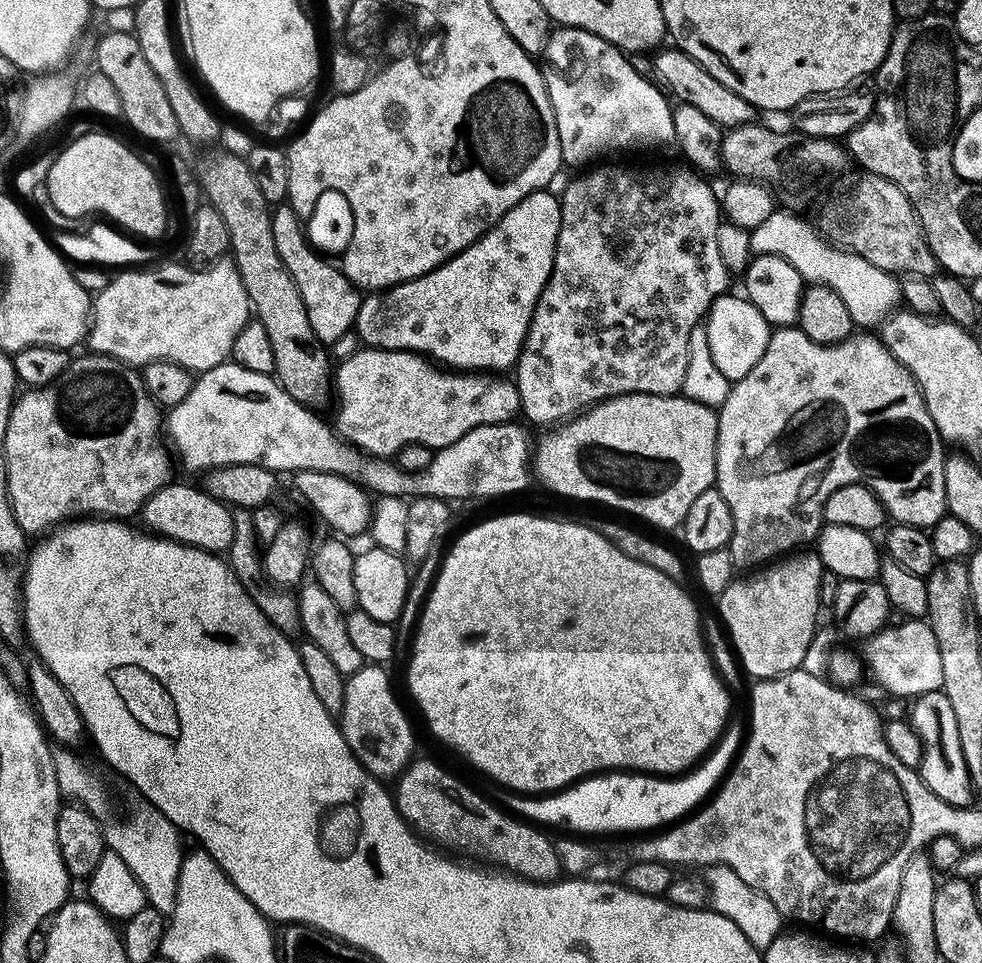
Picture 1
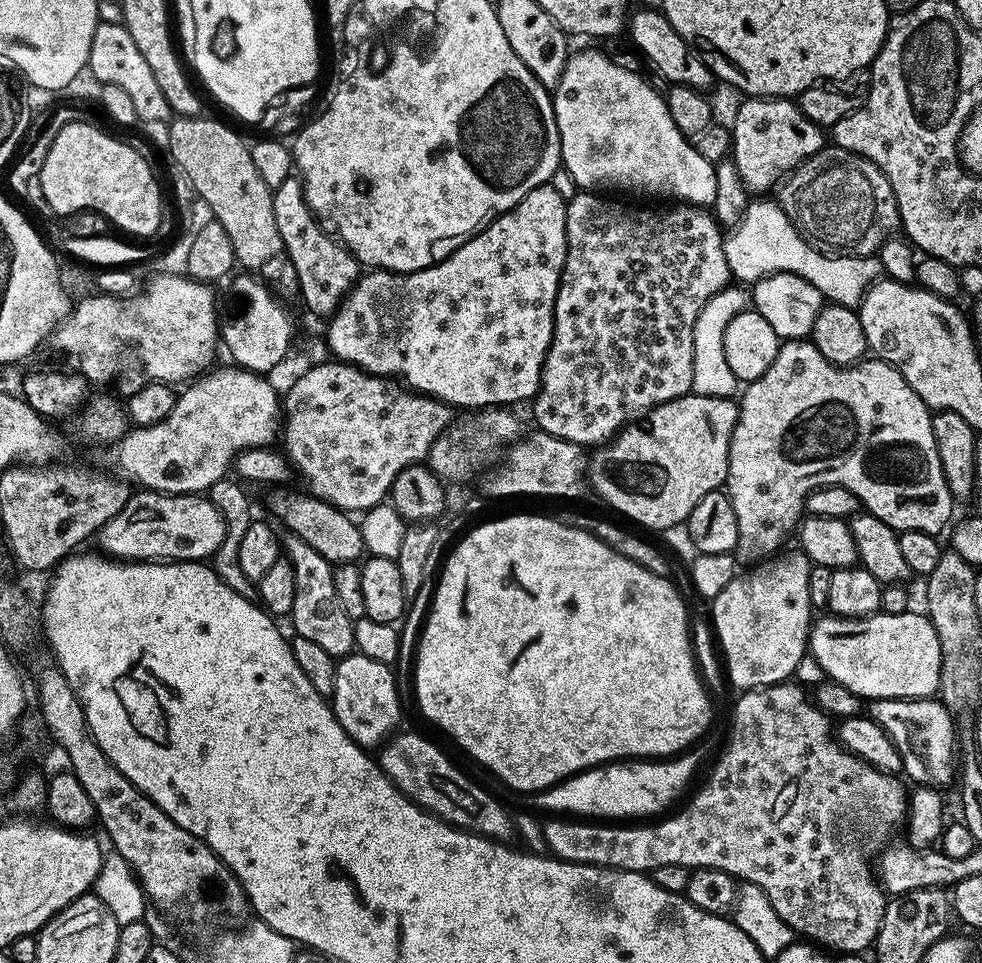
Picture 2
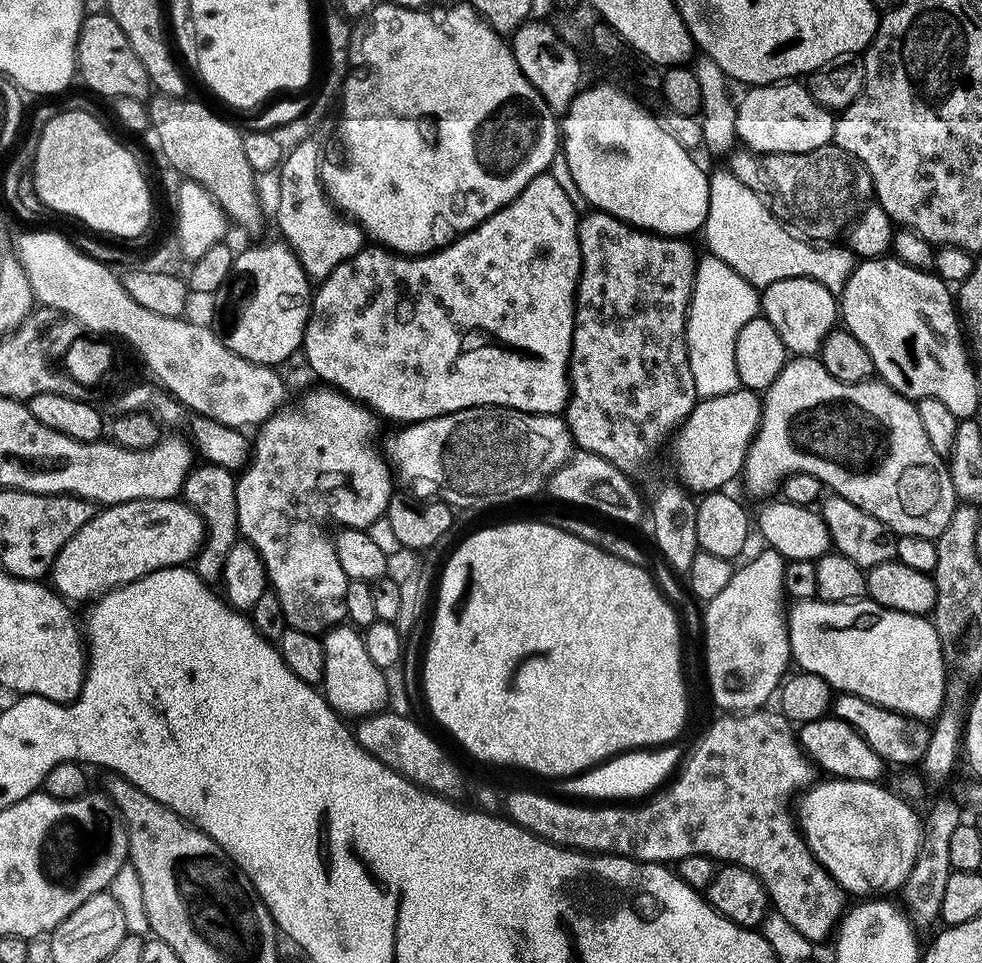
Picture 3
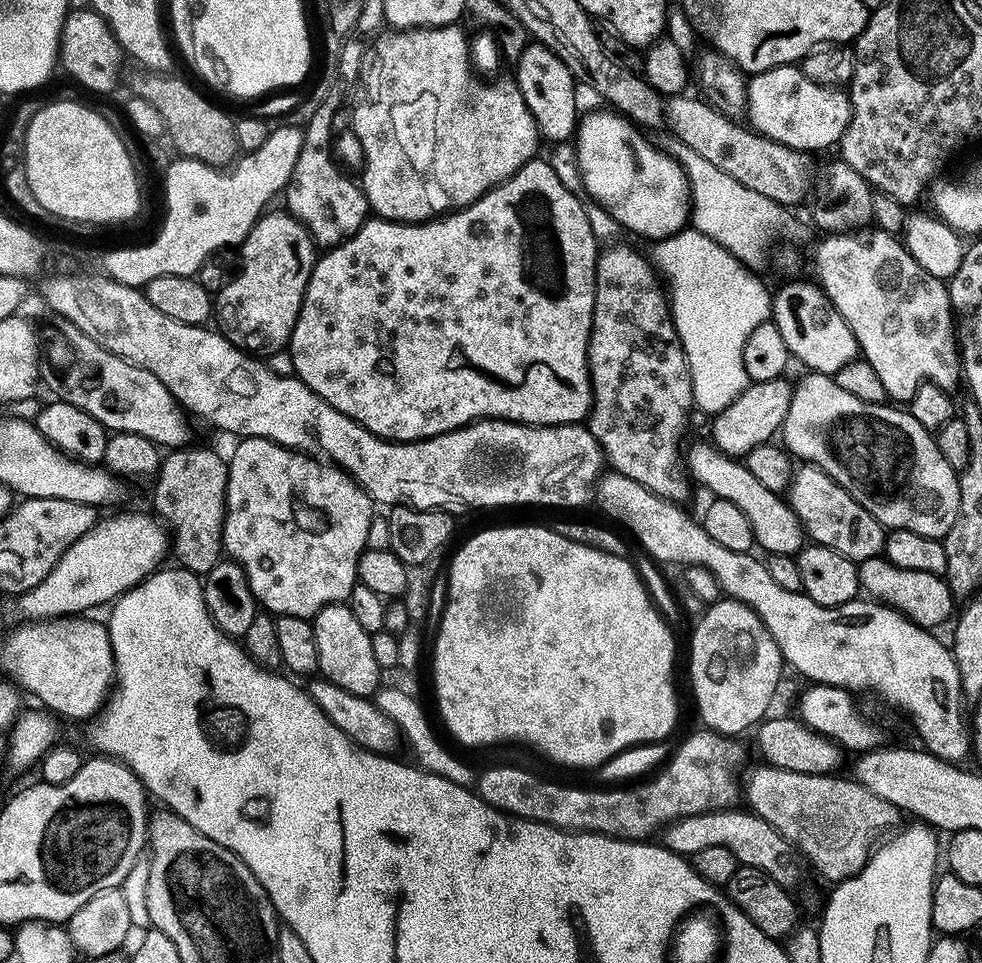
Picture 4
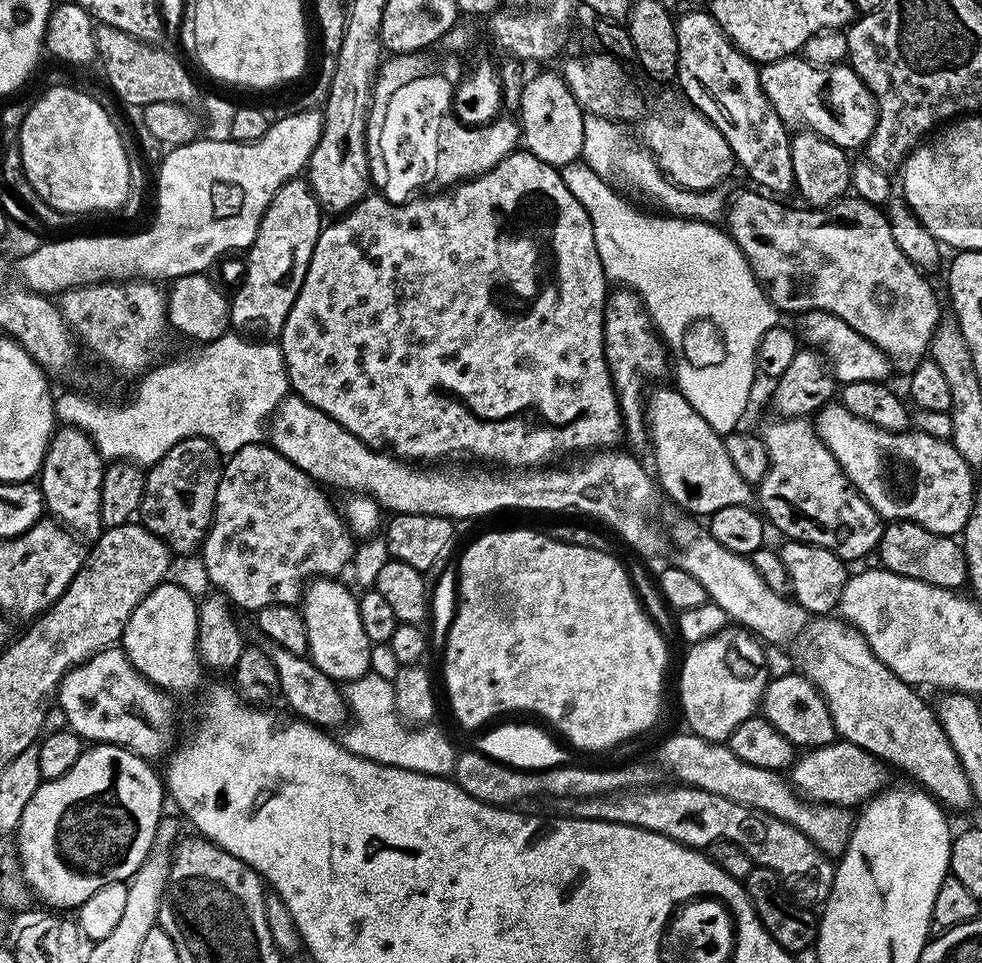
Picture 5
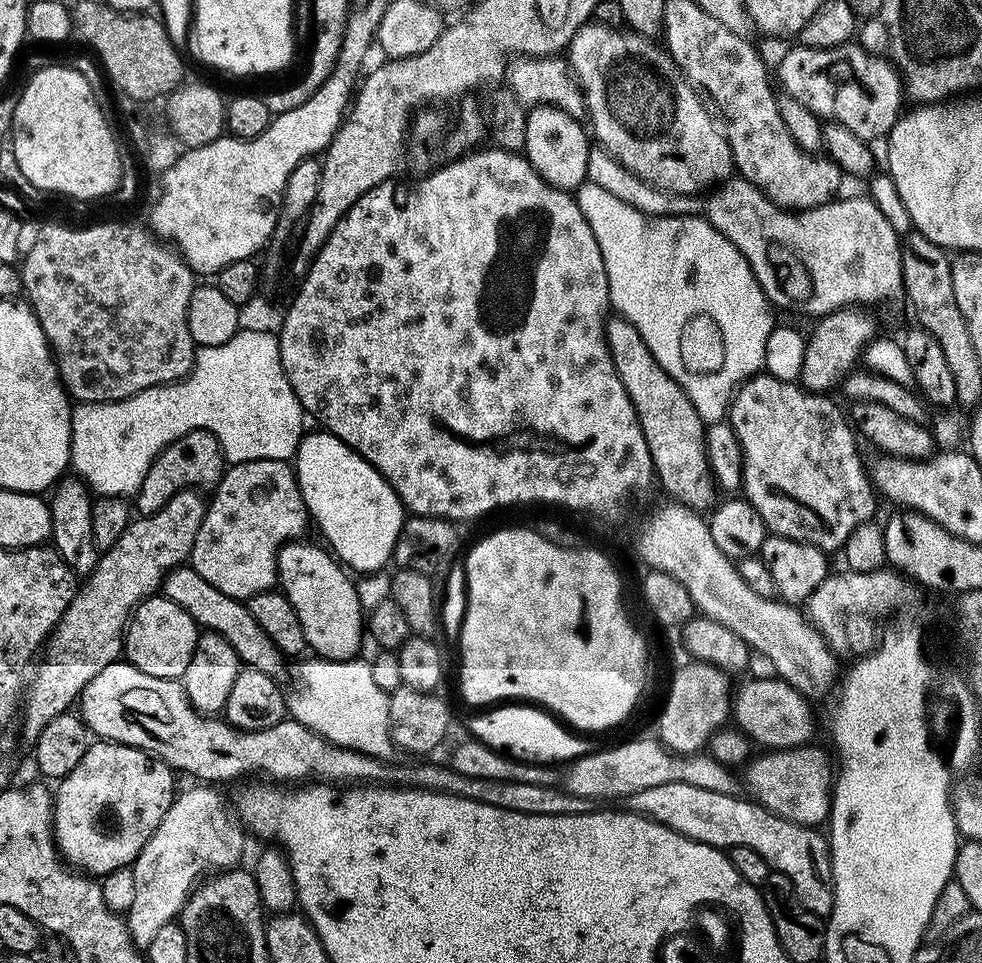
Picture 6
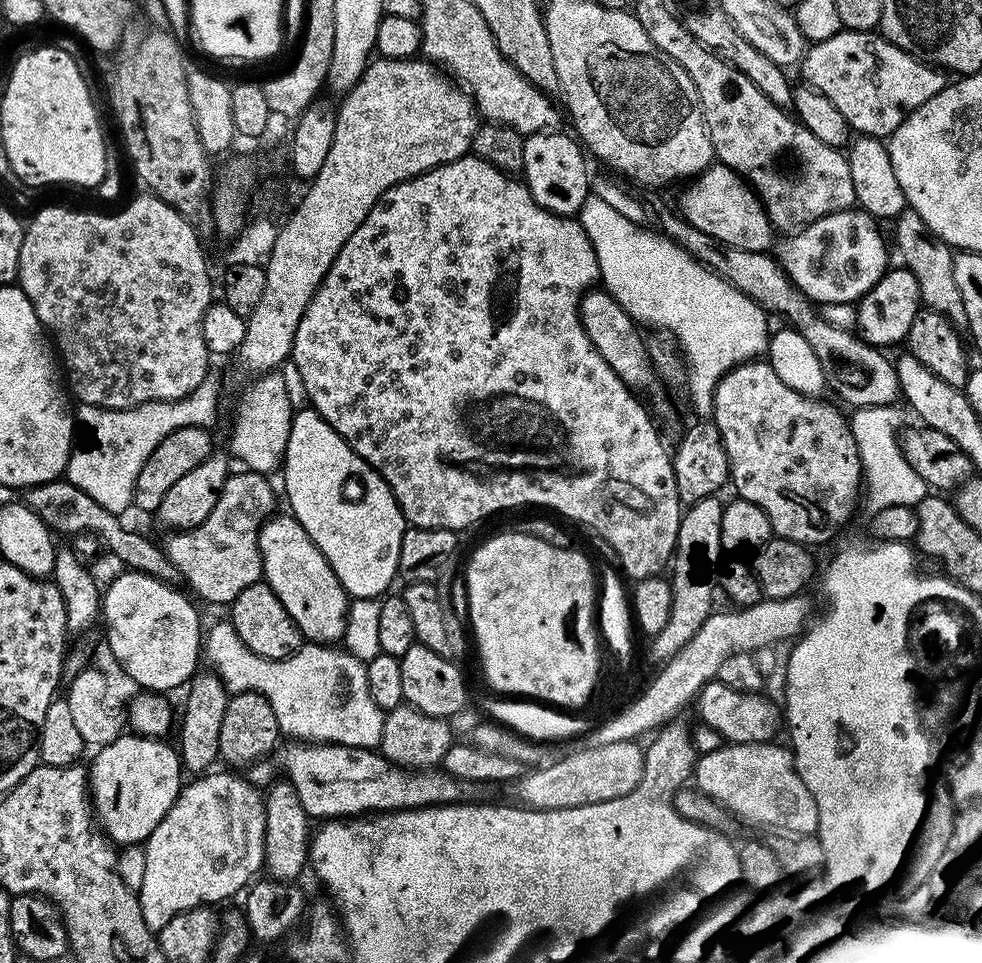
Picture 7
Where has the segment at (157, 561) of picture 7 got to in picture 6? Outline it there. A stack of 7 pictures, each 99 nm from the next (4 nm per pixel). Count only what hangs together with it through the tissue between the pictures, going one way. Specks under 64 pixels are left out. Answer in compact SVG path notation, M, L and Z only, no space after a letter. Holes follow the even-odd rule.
M190 566L172 569L164 578L162 592L170 602L182 606L182 610L186 610L186 614L190 614L190 618L201 629L216 632L226 638L226 642L234 646L247 667L275 678L282 677L286 657L278 650L278 646L274 646L274 642L270 642L270 638L266 638L258 622L254 622L245 601L230 598L222 594L222 590L214 590L214 586L210 586L210 582L206 582L206 578L202 578L202 574L198 574Z

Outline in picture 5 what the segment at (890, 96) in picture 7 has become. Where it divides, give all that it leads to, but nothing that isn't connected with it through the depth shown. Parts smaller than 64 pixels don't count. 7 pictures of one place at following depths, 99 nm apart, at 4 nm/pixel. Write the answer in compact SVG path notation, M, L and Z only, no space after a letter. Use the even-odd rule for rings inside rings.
M803 55L783 56L760 68L760 81L770 106L785 125L822 134L822 138L845 150L867 145L876 125L876 99L847 63L819 68L806 62Z

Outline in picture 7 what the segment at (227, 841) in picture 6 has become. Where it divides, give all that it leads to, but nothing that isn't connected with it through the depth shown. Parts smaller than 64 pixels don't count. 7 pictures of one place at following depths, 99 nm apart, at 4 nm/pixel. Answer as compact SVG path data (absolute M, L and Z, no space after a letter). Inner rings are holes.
M216 771L197 775L193 784L185 783L181 787L180 797L143 845L146 874L142 874L138 895L142 918L146 918L146 926L154 930L166 926L170 918L186 910L216 906L219 900L228 900L235 892L243 893L257 875L255 872L259 873L264 867L264 796L261 789L248 783L243 775L231 776L228 772Z

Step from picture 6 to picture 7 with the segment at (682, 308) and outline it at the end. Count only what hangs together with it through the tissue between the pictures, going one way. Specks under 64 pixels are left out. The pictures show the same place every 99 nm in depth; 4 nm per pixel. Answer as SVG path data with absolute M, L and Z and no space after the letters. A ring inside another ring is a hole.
M589 195L584 201L578 219L594 246L603 287L639 325L649 324L652 328L661 328L676 339L675 347L682 357L686 372L688 368L688 396L692 399L693 410L697 412L695 415L700 418L711 417L714 390L720 379L737 364L755 360L767 353L770 339L766 330L767 312L720 273L700 264L690 253L682 250L682 246L659 231L651 232L645 226L624 217L596 195Z

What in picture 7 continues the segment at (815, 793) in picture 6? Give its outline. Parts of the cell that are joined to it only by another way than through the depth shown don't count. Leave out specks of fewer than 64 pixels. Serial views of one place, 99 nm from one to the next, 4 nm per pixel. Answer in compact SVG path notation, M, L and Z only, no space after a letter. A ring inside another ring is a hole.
M721 743L718 750L705 752L696 761L694 788L719 804L729 817L737 816L756 828L773 828L773 833L811 836L817 831L818 806L807 789L791 747L766 744Z

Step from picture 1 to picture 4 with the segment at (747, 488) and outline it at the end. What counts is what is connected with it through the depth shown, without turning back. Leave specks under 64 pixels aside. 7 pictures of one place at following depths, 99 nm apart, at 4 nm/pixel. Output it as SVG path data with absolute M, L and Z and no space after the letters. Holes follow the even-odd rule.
M808 372L800 381L795 381L790 410L784 419L783 436L783 447L797 461L800 459L800 462L812 464L830 474L830 478L834 478L834 482L845 488L863 508L870 510L870 514L885 529L914 530L914 534L942 538L950 526L954 526L960 493L957 469L952 468L946 458L942 458L942 450L938 450L935 435L903 407L888 402L862 402L862 398L854 398L854 394L842 390L833 377L820 372Z

